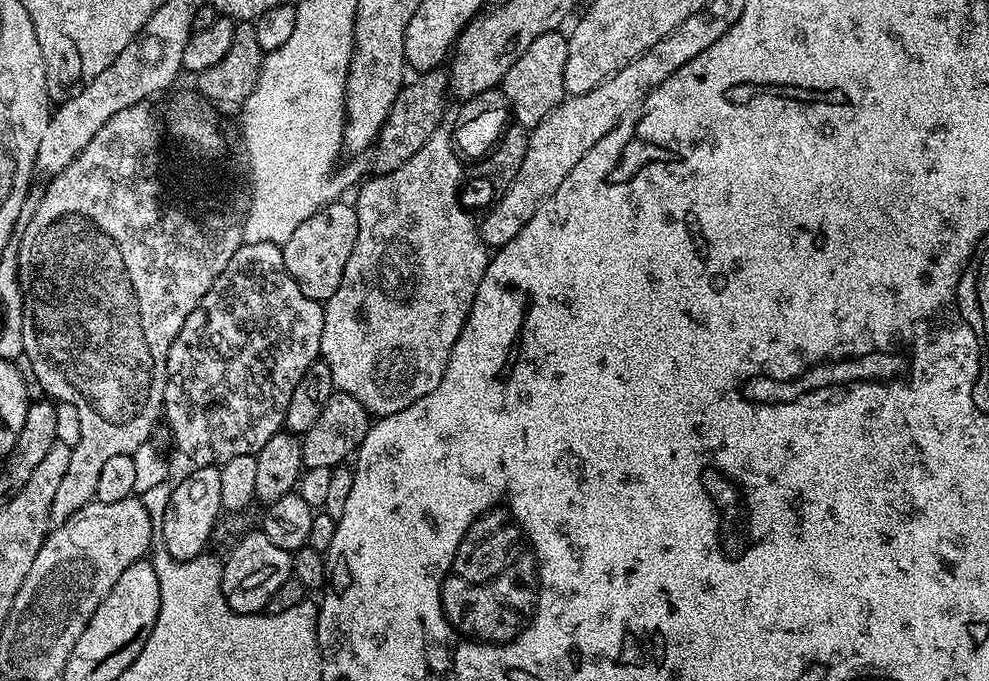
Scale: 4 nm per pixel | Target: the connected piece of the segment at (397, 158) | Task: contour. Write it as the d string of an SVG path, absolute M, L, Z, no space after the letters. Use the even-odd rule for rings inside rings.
M443 67L431 68L429 72L421 72L415 78L409 79L394 98L394 106L390 106L390 114L371 149L372 172L393 172L402 166L402 162L410 162L422 146L426 146L426 138L434 134L442 126L440 120L444 116L444 103L450 100L448 73ZM416 79L416 80L412 80Z

